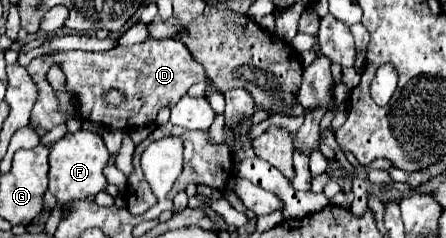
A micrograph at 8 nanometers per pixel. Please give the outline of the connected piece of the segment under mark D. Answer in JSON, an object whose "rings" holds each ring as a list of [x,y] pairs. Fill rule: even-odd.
{"rings":[[[146,38],[134,46],[116,46],[108,52],[84,52],[84,50],[70,50],[70,52],[54,52],[46,56],[38,56],[28,64],[28,72],[38,84],[38,100],[32,108],[30,122],[42,130],[52,130],[60,124],[66,124],[66,116],[58,110],[58,98],[52,86],[46,80],[46,70],[52,64],[60,64],[66,74],[66,88],[76,98],[76,114],[90,122],[98,122],[110,128],[132,130],[144,124],[152,124],[162,108],[172,108],[176,102],[186,96],[188,88],[196,82],[206,78],[204,66],[190,58],[190,52],[182,42],[174,38]],[[108,88],[120,88],[126,94],[124,104],[118,108],[110,108],[102,104],[102,94]]]}

